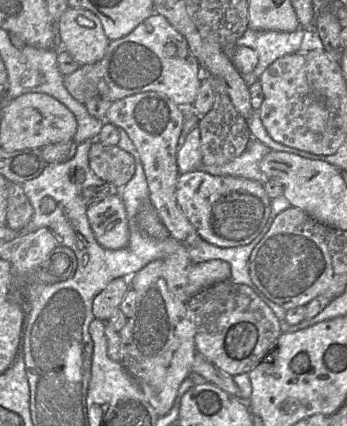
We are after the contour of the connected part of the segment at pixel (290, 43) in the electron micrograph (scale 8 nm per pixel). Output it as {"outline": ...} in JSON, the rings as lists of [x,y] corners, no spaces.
{"outline":[[[248,28],[236,41],[236,47],[250,47],[258,54],[255,69],[249,74],[242,75],[246,85],[249,87],[258,81],[265,69],[277,59],[301,51],[304,29],[306,28],[299,28],[294,32],[282,32]]]}

